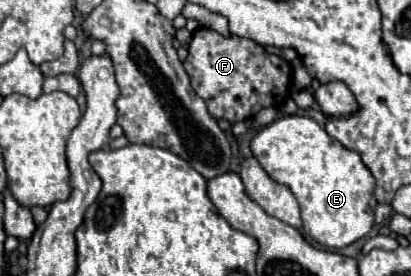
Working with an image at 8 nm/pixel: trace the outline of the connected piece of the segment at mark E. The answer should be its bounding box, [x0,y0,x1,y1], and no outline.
[252,115,378,249]

